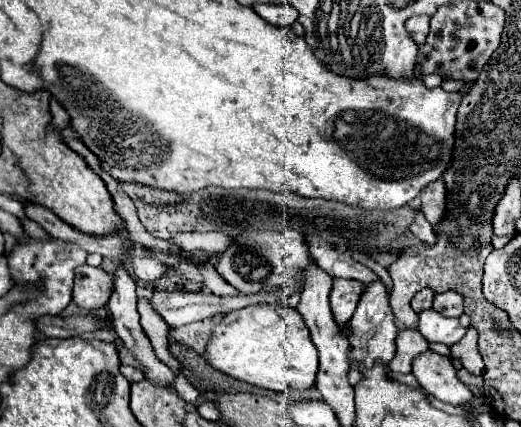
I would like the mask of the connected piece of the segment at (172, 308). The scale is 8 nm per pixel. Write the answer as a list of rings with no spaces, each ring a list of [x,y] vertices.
[[[300,283],[296,285],[286,287],[280,291],[265,292],[261,291],[258,295],[238,295],[238,297],[218,297],[214,293],[188,293],[188,291],[154,291],[152,297],[150,297],[150,305],[152,309],[172,327],[182,327],[186,323],[192,323],[192,321],[202,321],[206,317],[212,317],[216,313],[228,313],[232,309],[240,309],[240,307],[246,307],[246,305],[252,305],[252,303],[279,303],[281,299],[288,298],[293,293],[300,291]]]

